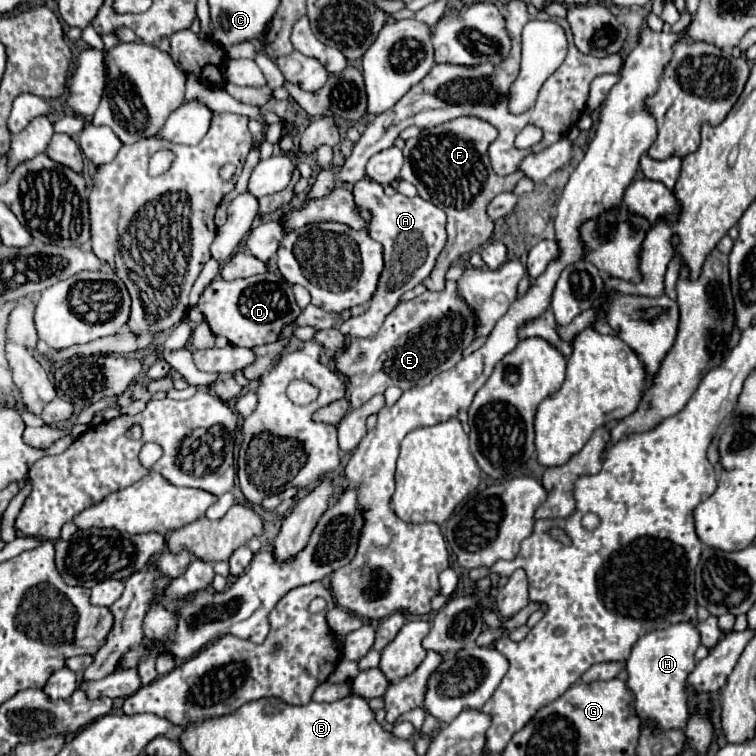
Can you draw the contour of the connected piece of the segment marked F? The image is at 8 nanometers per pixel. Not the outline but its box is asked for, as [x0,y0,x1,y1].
[401,117,525,291]

